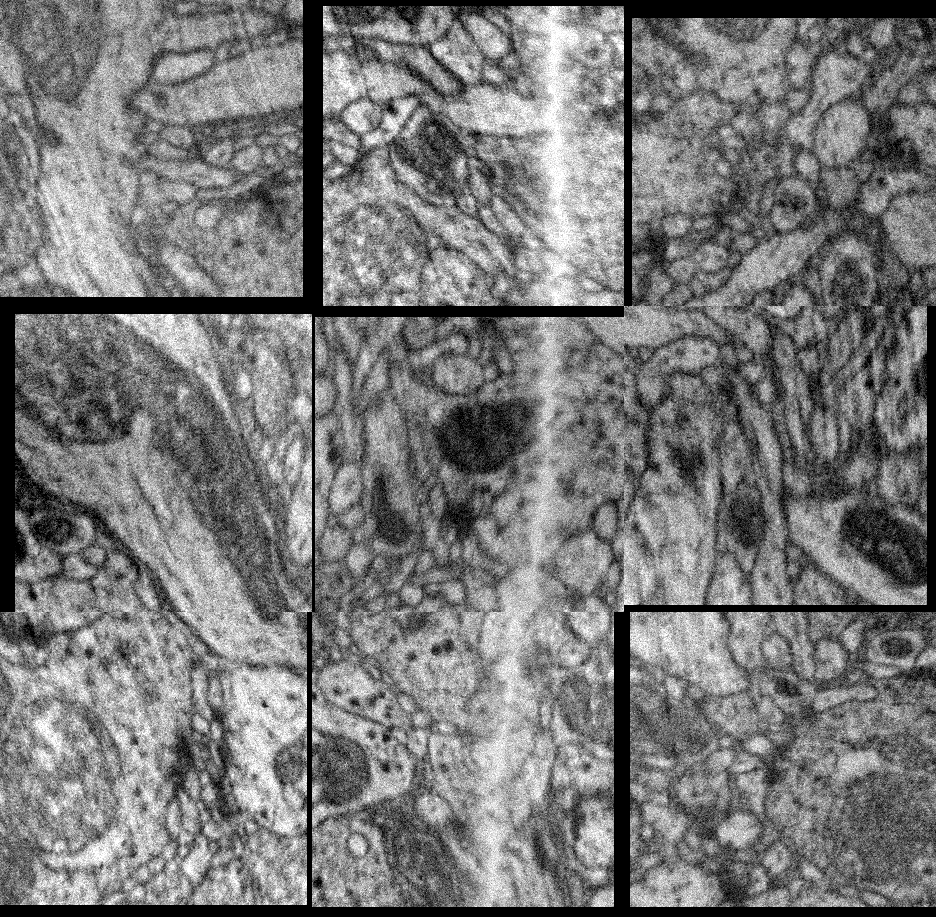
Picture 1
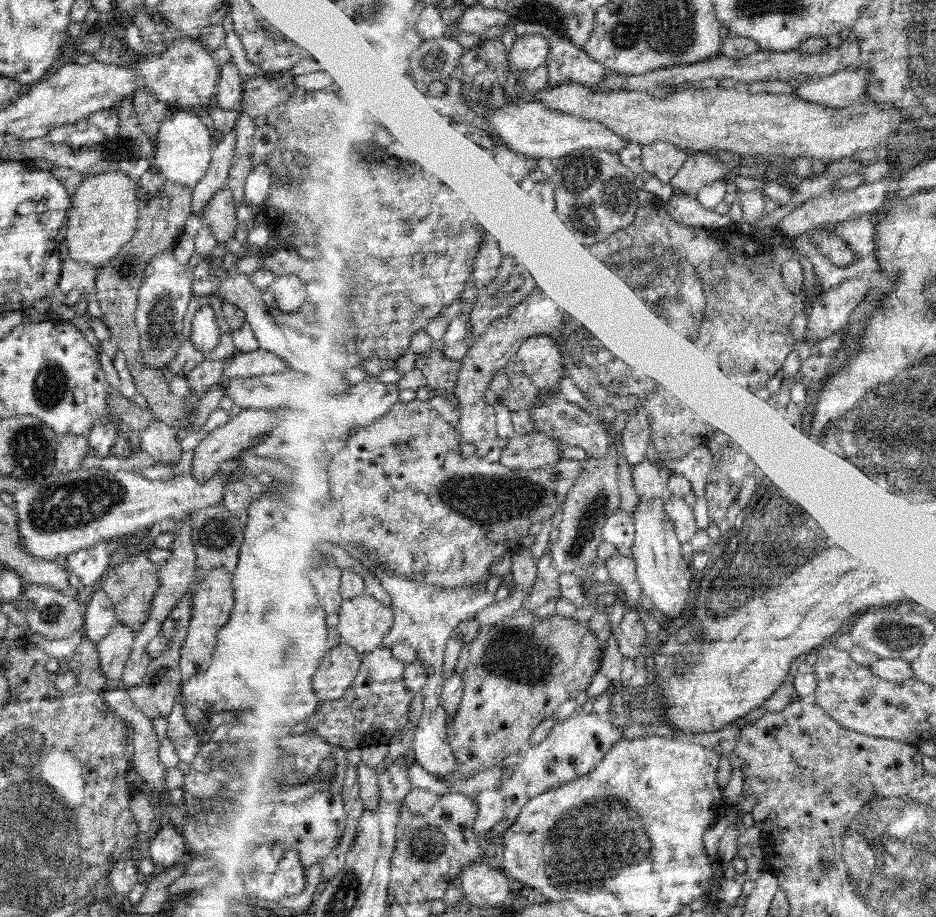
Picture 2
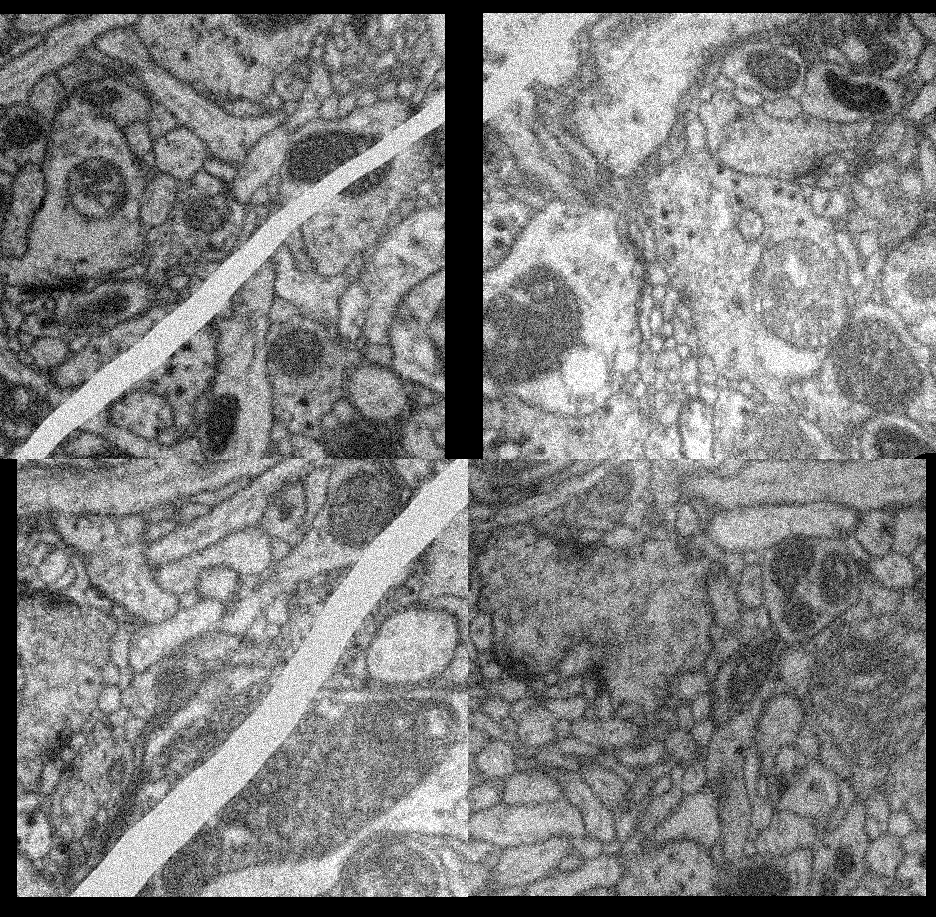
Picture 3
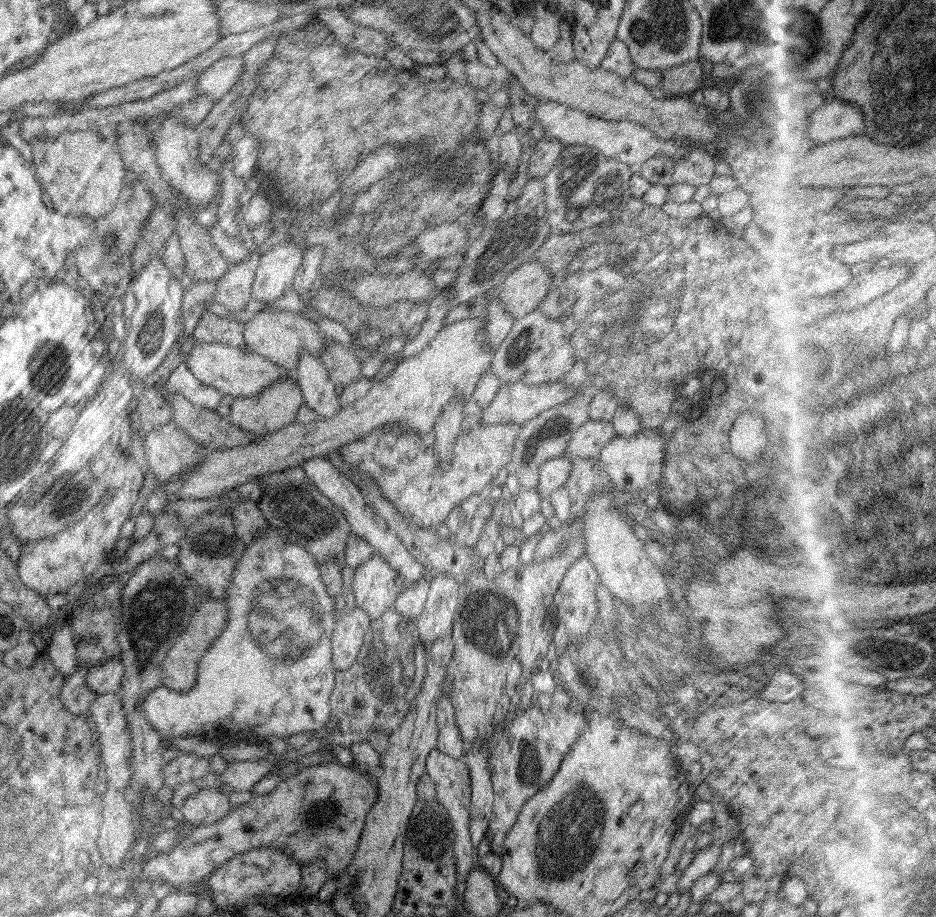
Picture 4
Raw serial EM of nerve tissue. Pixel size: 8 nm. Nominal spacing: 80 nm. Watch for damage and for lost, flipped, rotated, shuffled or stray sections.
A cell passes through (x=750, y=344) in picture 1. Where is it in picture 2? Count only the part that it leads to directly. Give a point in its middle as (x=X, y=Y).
(x=261, y=362)

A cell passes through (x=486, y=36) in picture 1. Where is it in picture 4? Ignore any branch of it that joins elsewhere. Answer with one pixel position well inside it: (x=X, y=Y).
(x=545, y=30)

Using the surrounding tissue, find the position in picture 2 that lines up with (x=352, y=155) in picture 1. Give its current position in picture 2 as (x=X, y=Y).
(x=673, y=197)

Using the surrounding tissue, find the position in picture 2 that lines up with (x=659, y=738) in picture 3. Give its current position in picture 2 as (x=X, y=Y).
(x=402, y=354)

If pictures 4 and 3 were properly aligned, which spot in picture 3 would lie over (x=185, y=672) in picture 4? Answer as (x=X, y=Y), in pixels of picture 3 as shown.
(x=19, y=243)

